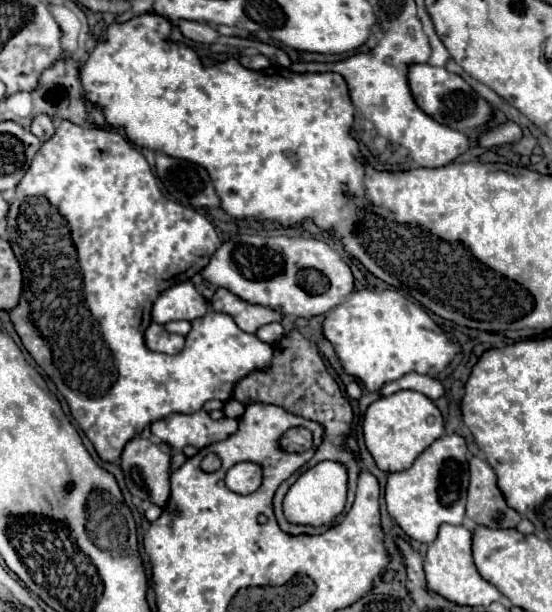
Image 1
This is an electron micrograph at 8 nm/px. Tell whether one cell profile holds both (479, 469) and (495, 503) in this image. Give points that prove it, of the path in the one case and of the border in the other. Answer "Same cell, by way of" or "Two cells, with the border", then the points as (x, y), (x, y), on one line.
Same cell, by way of (488, 488)

